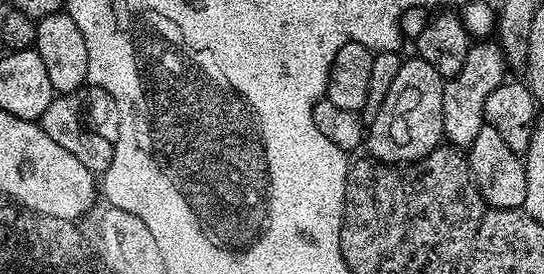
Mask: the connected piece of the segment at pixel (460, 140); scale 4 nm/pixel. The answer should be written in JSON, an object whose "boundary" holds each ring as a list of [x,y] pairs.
{"boundary":[[[477,42],[467,54],[462,70],[454,77],[445,80],[443,90],[443,130],[445,140],[454,148],[468,150],[471,142],[479,135],[479,130],[486,124],[485,103],[487,94],[500,84],[506,83],[507,65],[502,49],[496,43]]]}

